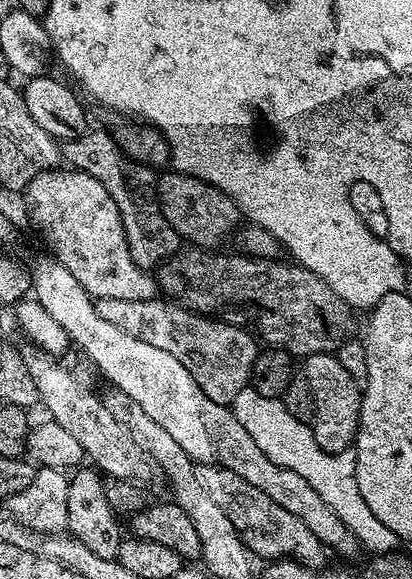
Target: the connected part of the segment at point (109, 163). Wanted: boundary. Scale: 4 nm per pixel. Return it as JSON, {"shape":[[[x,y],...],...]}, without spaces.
{"shape":[[[94,129],[77,139],[62,142],[62,160],[72,169],[79,169],[85,175],[93,175],[93,179],[97,179],[97,183],[101,183],[101,187],[105,187],[105,191],[113,195],[113,203],[117,203],[119,208],[133,263],[137,263],[142,269],[154,270],[160,262],[174,255],[181,247],[181,239],[177,231],[169,227],[169,219],[165,219],[155,194],[156,170],[132,159],[112,134],[110,137],[105,130]]]}

